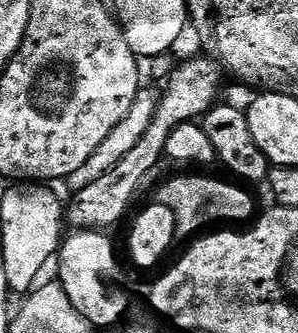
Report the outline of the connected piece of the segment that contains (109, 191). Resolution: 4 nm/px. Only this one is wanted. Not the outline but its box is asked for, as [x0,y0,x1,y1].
[67,57,223,231]

